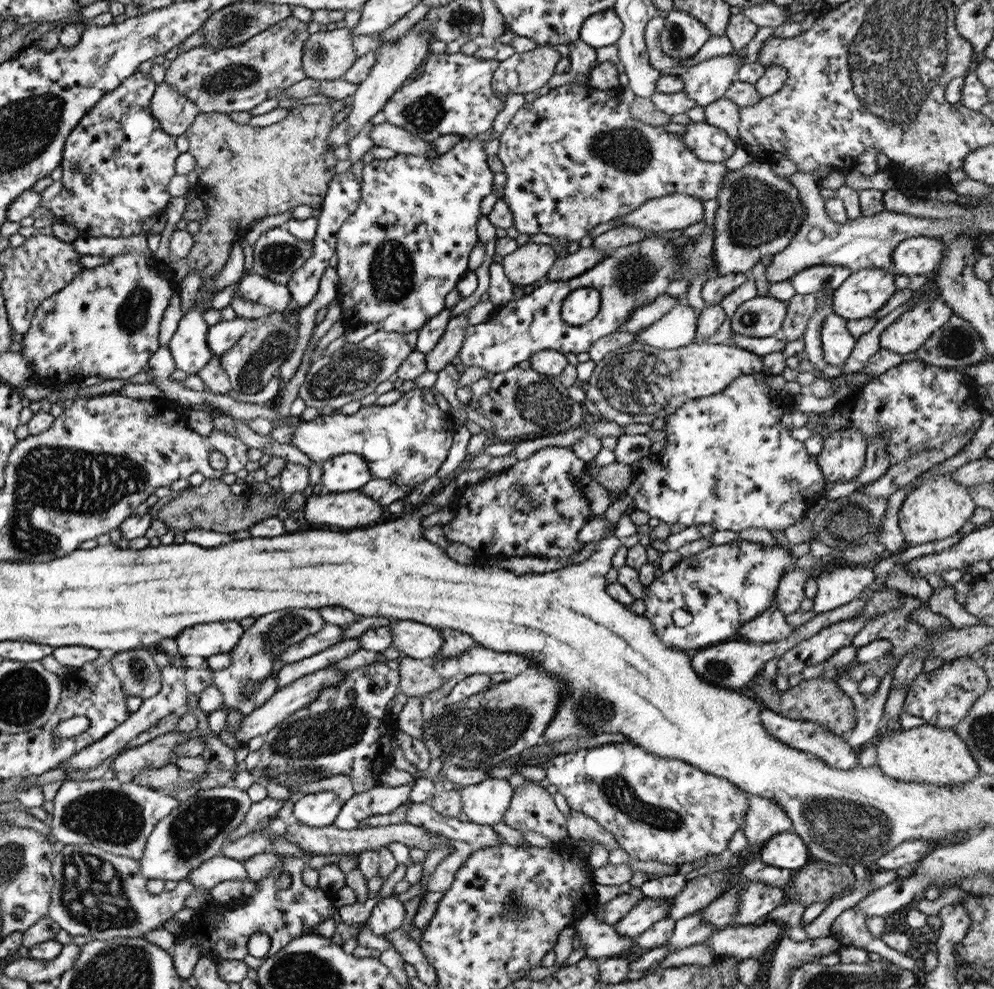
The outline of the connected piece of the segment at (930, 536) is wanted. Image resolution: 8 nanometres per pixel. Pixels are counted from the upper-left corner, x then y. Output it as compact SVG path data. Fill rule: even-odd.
M952 472L939 476L929 476L929 478L924 478L920 483L919 480L913 481L917 485L913 487L911 494L904 496L896 515L899 530L903 534L903 540L906 546L914 547L927 542L945 539L955 534L967 521L969 522L976 508L975 504L966 490L952 479Z

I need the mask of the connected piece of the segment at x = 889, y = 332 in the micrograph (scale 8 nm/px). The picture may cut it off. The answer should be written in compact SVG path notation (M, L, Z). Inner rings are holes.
M940 298L909 308L890 322L878 336L881 349L910 358L924 342L952 315Z

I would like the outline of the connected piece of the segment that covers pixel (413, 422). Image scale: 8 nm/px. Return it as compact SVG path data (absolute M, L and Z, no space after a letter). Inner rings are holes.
M432 387L412 388L389 405L380 406L373 403L360 407L357 412L349 416L337 411L330 411L317 415L313 420L301 420L293 429L289 443L308 456L311 461L318 463L339 456L339 454L358 454L363 457L373 479L388 478L399 486L414 487L436 474L436 470L452 445L452 436L457 429L458 426L450 413L443 412L437 407Z

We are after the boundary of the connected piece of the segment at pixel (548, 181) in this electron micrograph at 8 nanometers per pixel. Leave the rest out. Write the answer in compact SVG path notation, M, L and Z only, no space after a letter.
M564 85L549 89L544 96L539 95L531 104L525 103L520 107L510 119L506 128L499 136L499 148L497 158L503 164L503 173L506 179L502 188L503 199L511 210L513 228L518 234L547 234L556 240L566 238L573 247L580 238L583 238L591 228L609 220L621 218L624 214L630 213L637 206L642 205L650 198L659 198L668 194L679 193L698 198L699 200L711 200L716 198L719 187L723 184L723 179L727 175L727 168L719 162L701 162L695 158L694 154L687 150L686 144L681 136L676 133L665 132L661 126L649 126L632 119L629 116L629 104L633 101L633 92L628 87L618 87L610 90L596 90L588 88L582 90L580 86Z

